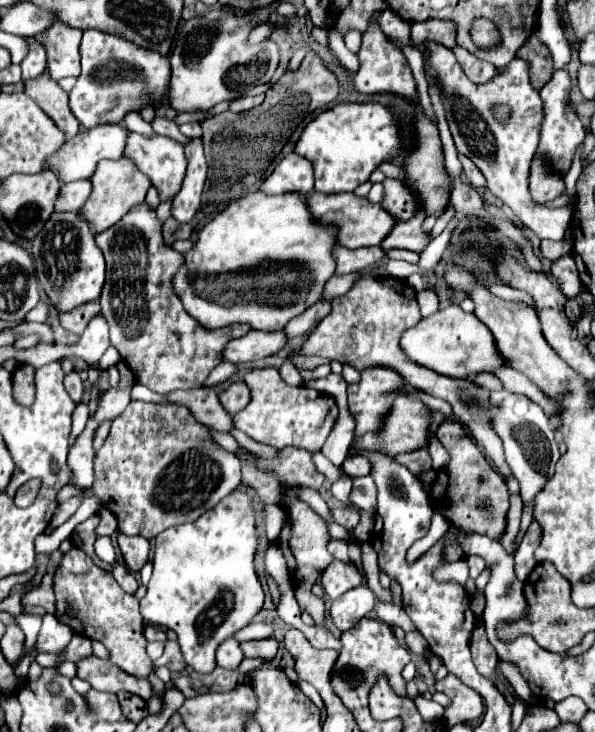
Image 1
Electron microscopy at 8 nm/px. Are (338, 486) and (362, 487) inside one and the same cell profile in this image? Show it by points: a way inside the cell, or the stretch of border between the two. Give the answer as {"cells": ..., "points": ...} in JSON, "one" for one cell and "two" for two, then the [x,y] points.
{"cells":"two","points":[[352,479],[352,491],[350,492],[350,502],[353,502],[354,508]]}

